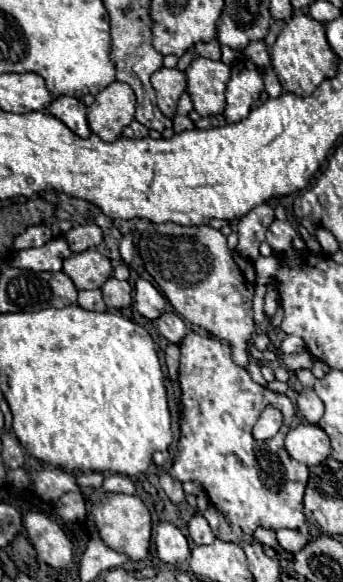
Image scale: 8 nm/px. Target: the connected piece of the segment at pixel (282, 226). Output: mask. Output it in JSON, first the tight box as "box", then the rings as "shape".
{"box":[266,219,298,253],"shape":[[[276,219],[276,221],[270,225],[268,233],[266,233],[266,241],[268,241],[268,245],[270,245],[274,251],[282,253],[282,251],[288,251],[288,249],[292,247],[292,239],[294,239],[296,235],[298,235],[298,233],[296,233],[296,229],[292,227],[290,221],[278,221],[278,219]]]}

